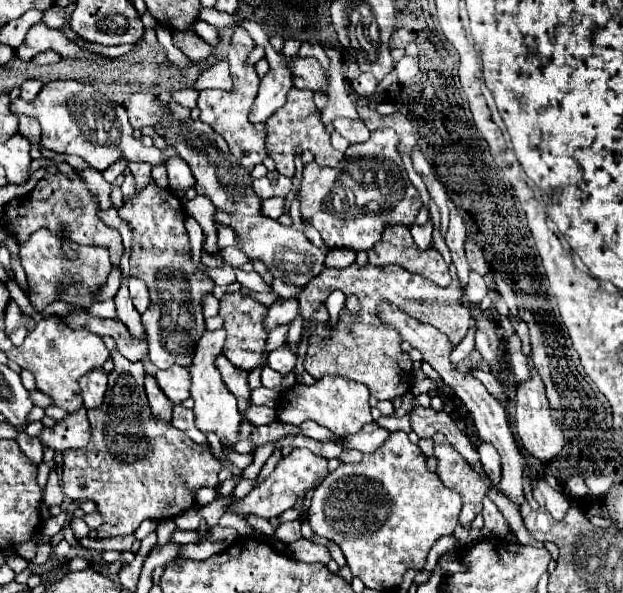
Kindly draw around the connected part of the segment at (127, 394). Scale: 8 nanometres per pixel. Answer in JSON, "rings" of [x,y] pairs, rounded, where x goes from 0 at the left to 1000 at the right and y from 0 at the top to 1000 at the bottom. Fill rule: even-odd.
{"rings":[[[180,590],[180,607],[183,607],[183,624],[173,631],[173,658],[170,658],[170,671],[167,671],[167,681],[157,688],[157,691],[144,691],[141,695],[141,708],[144,708],[144,722],[148,722],[148,739],[144,739],[144,749],[132,759],[106,759],[103,762],[103,793],[100,793],[100,820],[103,820],[103,833],[109,840],[141,840],[148,843],[154,853],[157,853],[157,863],[164,867],[164,877],[167,884],[157,890],[157,907],[180,907],[180,904],[196,904],[196,901],[212,901],[225,880],[231,880],[234,874],[241,877],[263,877],[263,874],[273,874],[273,870],[286,870],[292,863],[299,863],[308,850],[311,850],[311,836],[308,836],[308,826],[321,823],[321,820],[347,820],[350,816],[350,796],[356,789],[356,782],[340,769],[340,762],[331,755],[331,752],[321,752],[315,745],[308,745],[295,728],[286,725],[286,732],[276,732],[279,718],[263,718],[257,712],[250,712],[244,705],[244,695],[241,695],[241,685],[238,685],[238,675],[234,675],[234,661],[231,661],[231,617],[228,610],[209,610],[205,604],[199,604],[189,590]]]}

